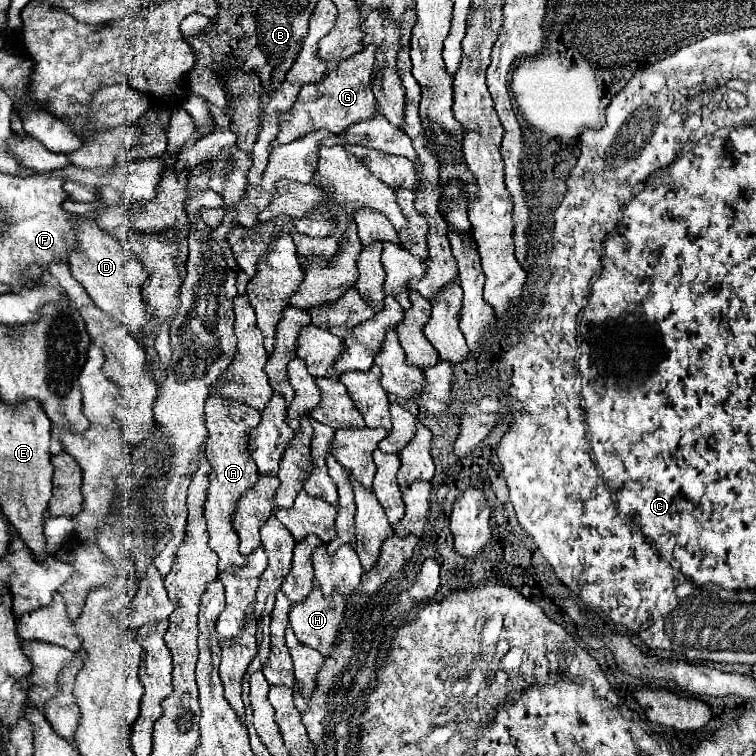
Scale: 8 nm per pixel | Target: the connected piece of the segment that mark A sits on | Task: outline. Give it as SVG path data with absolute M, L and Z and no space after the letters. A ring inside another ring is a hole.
M213 394L205 404L205 416L207 416L207 454L211 456L211 484L207 490L207 530L209 530L209 546L219 556L219 572L225 572L227 568L243 568L247 566L245 558L239 554L239 536L233 528L233 514L237 510L237 502L241 496L245 496L251 488L255 488L259 480L259 472L255 468L255 460L251 460L251 454L247 450L249 432L261 422L261 412L247 406L225 406L223 398Z

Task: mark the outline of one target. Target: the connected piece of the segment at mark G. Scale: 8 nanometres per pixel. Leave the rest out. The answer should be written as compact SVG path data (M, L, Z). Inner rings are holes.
M365 46L363 52L343 60L333 72L327 74L327 80L321 80L319 84L307 84L301 88L293 108L291 116L279 124L279 134L273 140L273 144L287 144L293 142L313 130L327 128L333 134L345 132L351 124L365 122L375 118L377 114L377 100L373 96L373 82L375 82L375 46Z

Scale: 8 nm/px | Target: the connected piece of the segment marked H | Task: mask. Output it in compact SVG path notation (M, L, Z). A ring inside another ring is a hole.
M315 586L311 596L303 604L293 604L289 612L289 622L301 644L321 652L329 658L337 646L339 624L343 620L345 600L339 592L333 592L331 602Z

